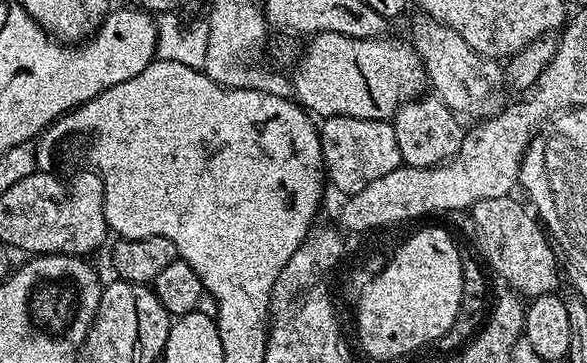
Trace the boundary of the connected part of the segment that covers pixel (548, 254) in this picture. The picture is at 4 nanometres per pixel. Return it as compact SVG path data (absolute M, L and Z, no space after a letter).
M505 194L492 200L480 200L470 207L468 217L478 229L478 246L482 249L485 265L489 269L491 266L510 285L507 287L511 291L531 299L553 294L559 289L558 262L554 259L555 247L541 221L523 206L514 196Z

